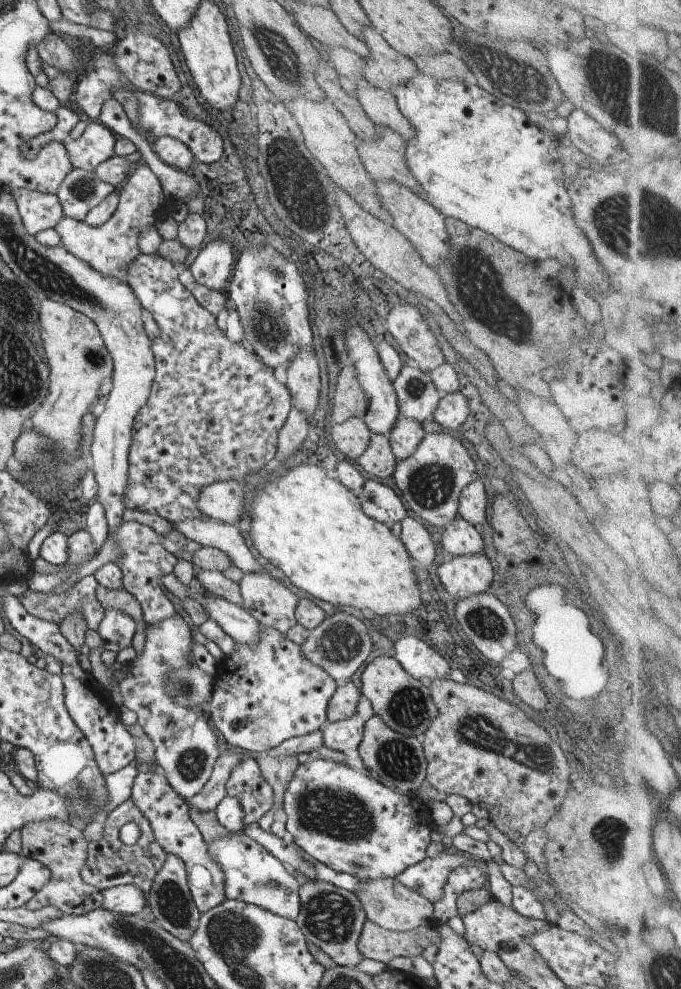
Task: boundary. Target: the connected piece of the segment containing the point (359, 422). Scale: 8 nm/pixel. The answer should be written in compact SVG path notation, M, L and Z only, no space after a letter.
M352 417L340 424L335 423L330 430L336 448L344 456L357 460L368 446L371 430L366 422L358 417Z

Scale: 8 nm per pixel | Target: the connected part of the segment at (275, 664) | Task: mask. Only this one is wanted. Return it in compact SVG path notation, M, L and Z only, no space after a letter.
M260 625L259 628L259 641L252 643L251 645L245 645L239 642L235 642L235 653L231 656L224 654L221 666L216 672L216 678L214 678L213 695L211 696L211 702L208 708L208 716L212 726L216 732L222 738L224 743L230 742L232 746L238 746L242 750L248 750L253 755L266 754L269 750L272 750L275 746L282 744L285 740L298 735L307 735L309 732L322 729L327 723L327 706L329 698L334 694L336 690L336 681L326 672L323 668L320 668L317 664L311 662L311 660L303 653L301 646L288 639L285 634L282 634L279 630Z

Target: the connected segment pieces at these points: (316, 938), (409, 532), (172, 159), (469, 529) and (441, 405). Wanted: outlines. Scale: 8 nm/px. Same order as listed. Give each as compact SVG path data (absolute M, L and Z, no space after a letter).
M310 879L299 887L301 898L300 914L295 920L310 944L318 946L341 967L356 967L364 959L358 950L359 938L364 923L367 921L362 903L356 894L336 887L326 881Z
M407 516L402 522L402 531L400 540L404 543L406 550L411 558L418 562L430 566L436 558L436 544L428 528L417 520Z
M161 136L153 140L151 149L171 167L190 172L195 156L181 140L171 136Z
M459 514L442 530L442 546L447 556L482 553L484 541L480 528L464 520Z
M456 391L441 397L433 416L449 432L462 427L470 414L467 397Z

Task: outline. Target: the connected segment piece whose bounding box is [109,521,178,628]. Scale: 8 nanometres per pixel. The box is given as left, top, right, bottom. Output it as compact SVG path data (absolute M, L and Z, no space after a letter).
M123 521L118 527L114 540L109 542L118 547L121 552L118 566L123 572L123 588L132 593L132 596L140 603L146 628L177 615L174 604L161 589L160 578L164 574L173 572L178 558L164 548L160 542L161 537L149 526L136 521Z

